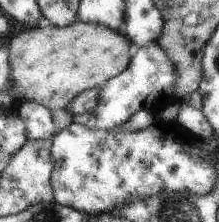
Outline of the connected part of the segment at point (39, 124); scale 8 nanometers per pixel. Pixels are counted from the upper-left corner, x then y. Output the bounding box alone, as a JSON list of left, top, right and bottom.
[16,103,56,140]

